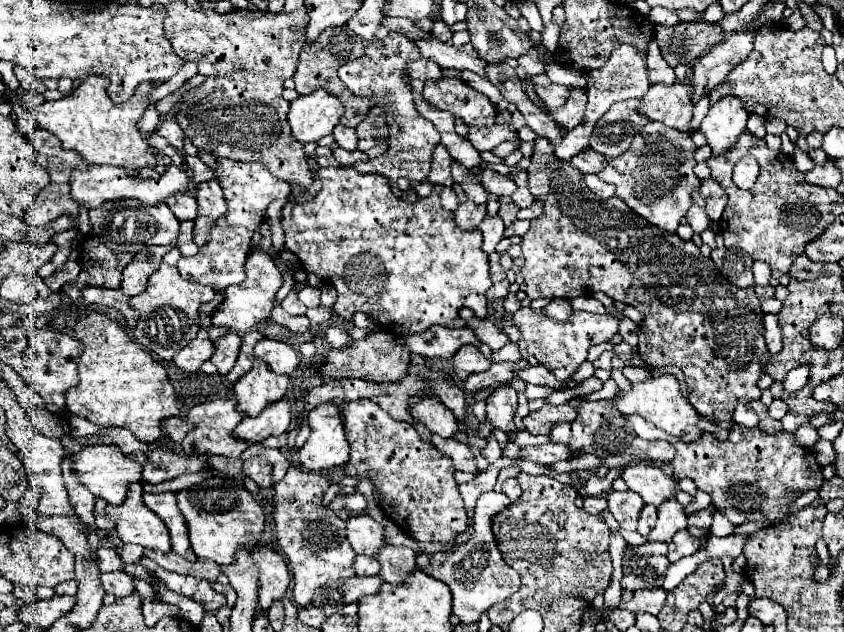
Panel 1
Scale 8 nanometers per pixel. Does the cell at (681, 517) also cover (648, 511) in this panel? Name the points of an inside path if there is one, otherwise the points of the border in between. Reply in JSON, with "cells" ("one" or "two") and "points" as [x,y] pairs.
{"cells":"two","points":[[648,537],[648,535],[650,535],[651,533],[651,530],[653,530],[653,528],[655,527],[658,518],[657,507]]}

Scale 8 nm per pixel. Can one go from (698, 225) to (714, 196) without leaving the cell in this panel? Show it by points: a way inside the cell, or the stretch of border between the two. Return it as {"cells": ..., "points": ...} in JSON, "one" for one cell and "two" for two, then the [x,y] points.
{"cells":"two","points":[[700,187],[700,193],[703,195],[704,201],[706,202],[705,212],[712,221]]}

